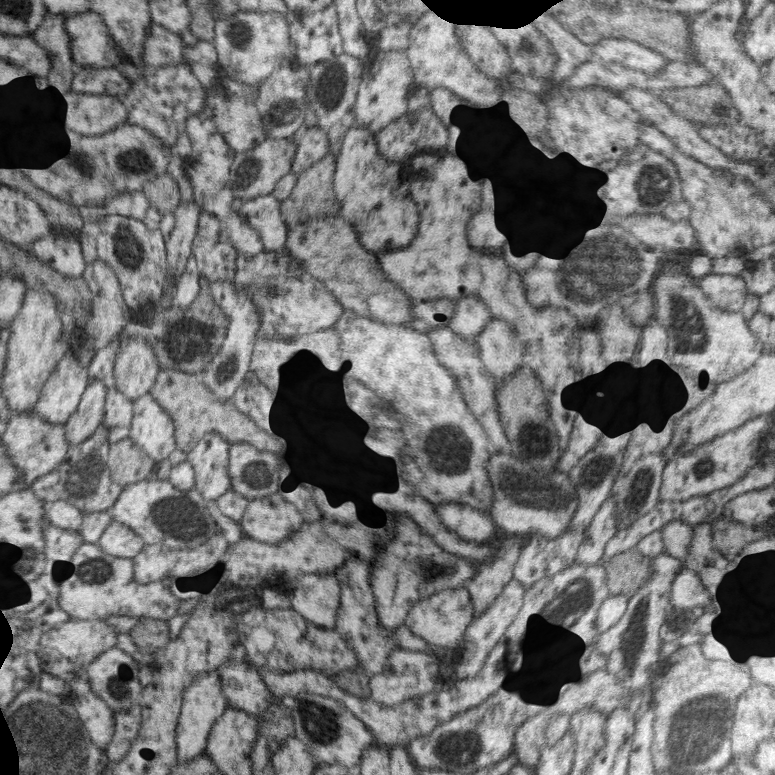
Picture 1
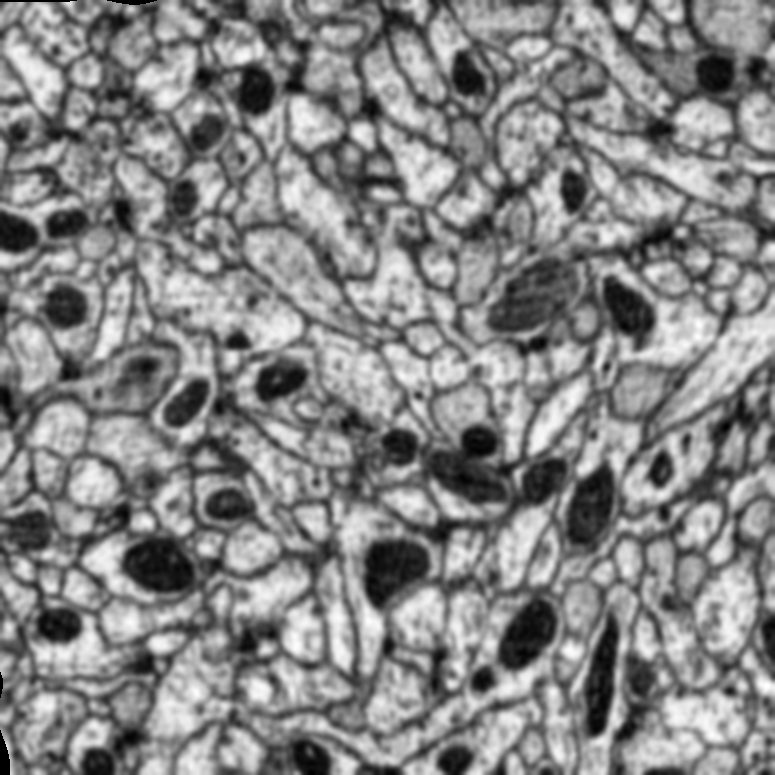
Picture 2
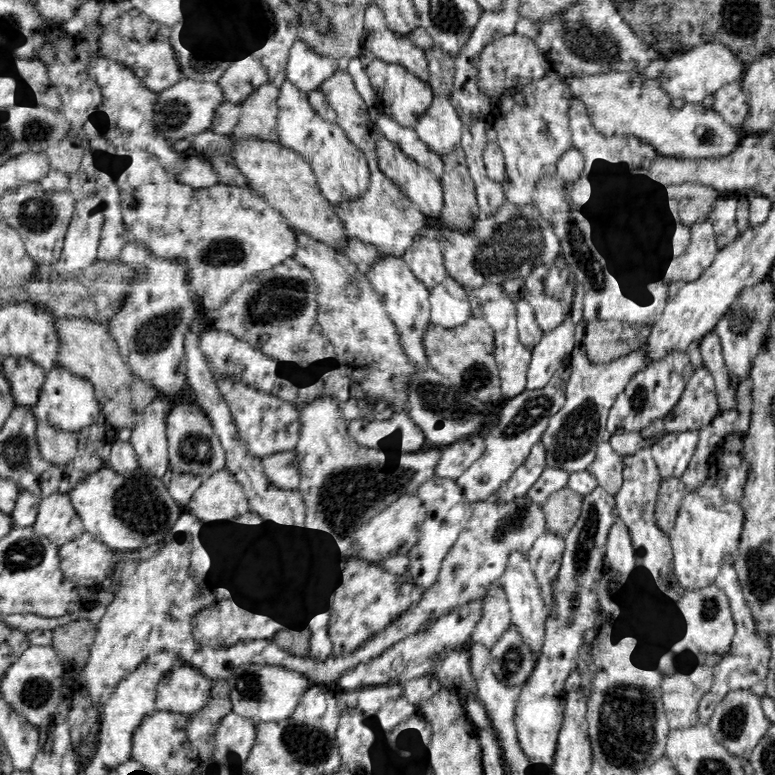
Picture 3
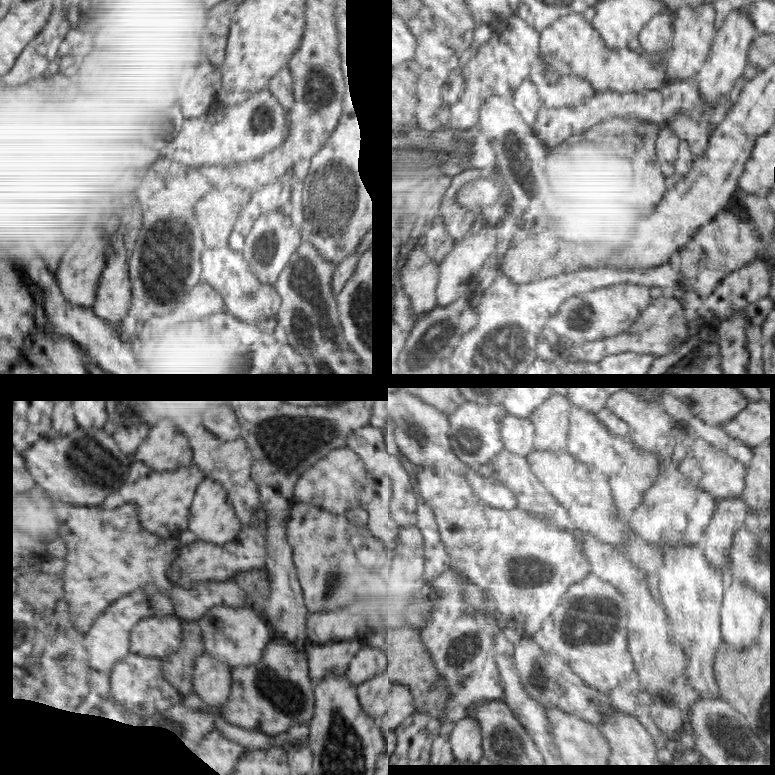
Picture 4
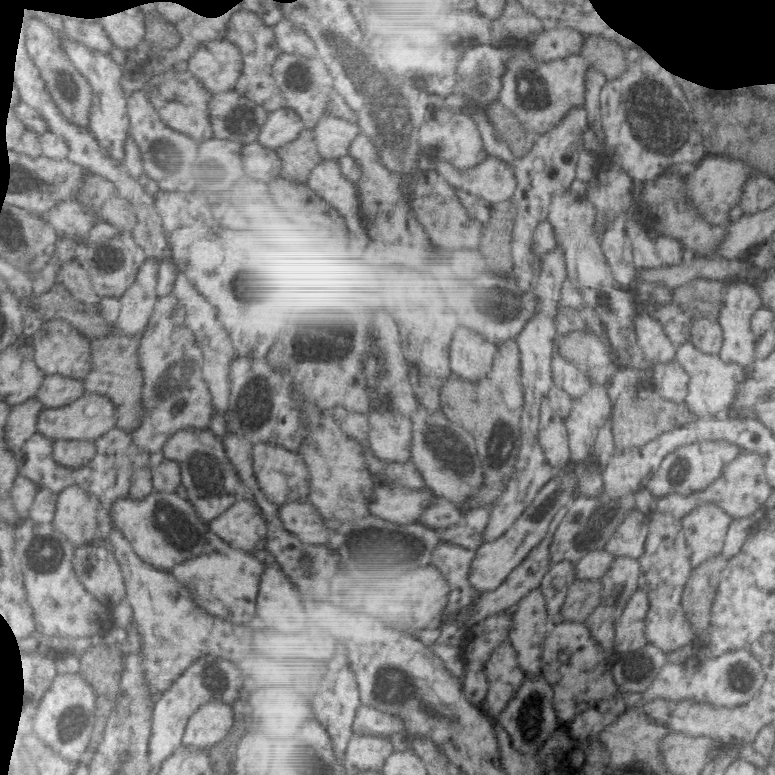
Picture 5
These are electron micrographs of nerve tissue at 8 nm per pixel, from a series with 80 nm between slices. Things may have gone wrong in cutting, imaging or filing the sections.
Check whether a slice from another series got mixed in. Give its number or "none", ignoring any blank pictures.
none

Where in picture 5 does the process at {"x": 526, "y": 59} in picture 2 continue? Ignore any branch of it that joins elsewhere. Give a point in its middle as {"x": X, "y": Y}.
{"x": 554, "y": 43}

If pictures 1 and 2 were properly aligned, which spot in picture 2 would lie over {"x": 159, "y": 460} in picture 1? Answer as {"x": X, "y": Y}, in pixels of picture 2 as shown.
{"x": 114, "y": 507}

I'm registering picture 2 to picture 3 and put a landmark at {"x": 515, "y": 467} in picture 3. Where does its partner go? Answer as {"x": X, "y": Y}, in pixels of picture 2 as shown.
{"x": 525, "y": 561}

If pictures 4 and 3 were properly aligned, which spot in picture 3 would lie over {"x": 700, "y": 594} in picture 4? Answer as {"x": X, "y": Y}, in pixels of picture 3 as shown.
{"x": 406, "y": 286}

